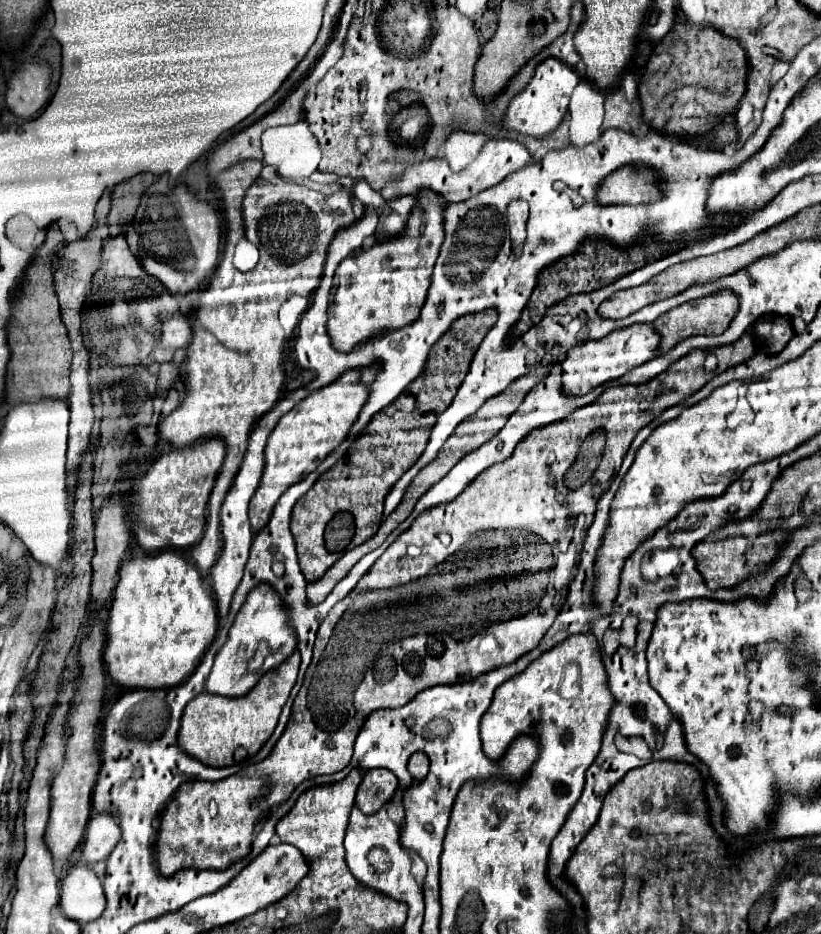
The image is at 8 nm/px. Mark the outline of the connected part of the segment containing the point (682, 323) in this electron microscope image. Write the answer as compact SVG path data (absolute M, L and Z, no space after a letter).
M722 289L722 293L714 293L714 295L708 295L702 299L694 299L690 303L684 303L680 307L664 313L652 325L662 335L662 343L660 343L662 349L668 351L678 341L692 337L692 335L720 335L720 333L724 333L736 313L738 313L738 297L734 297L734 293L730 293L730 289Z

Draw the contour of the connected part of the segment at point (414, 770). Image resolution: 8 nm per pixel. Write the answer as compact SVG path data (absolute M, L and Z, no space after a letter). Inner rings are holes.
M414 753L408 761L408 771L416 781L422 781L428 775L428 757L424 753Z

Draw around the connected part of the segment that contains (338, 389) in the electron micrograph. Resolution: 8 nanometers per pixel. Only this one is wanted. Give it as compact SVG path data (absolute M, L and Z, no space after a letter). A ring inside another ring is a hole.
M348 369L348 373L342 373L338 381L312 391L278 421L266 443L266 465L260 487L250 501L250 523L254 531L260 531L266 525L280 495L290 485L302 481L302 477L312 473L324 461L324 457L348 437L348 431L358 419L366 397L370 397L370 383L362 383L360 375L362 369Z

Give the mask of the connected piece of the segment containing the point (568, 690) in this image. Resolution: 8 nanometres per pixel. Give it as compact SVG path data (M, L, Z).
M574 663L566 665L562 683L560 683L560 695L564 699L572 699L580 693L580 681L578 681L578 667Z

